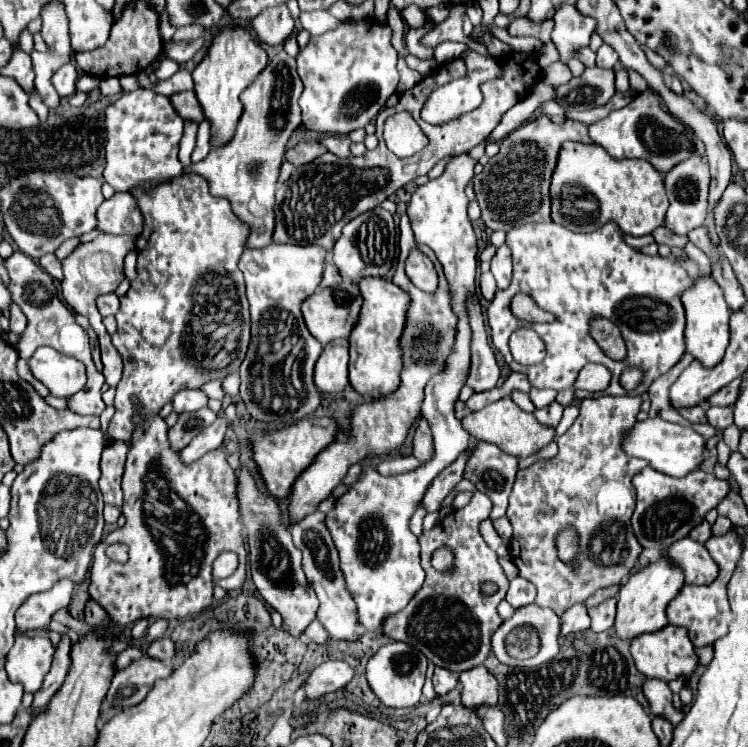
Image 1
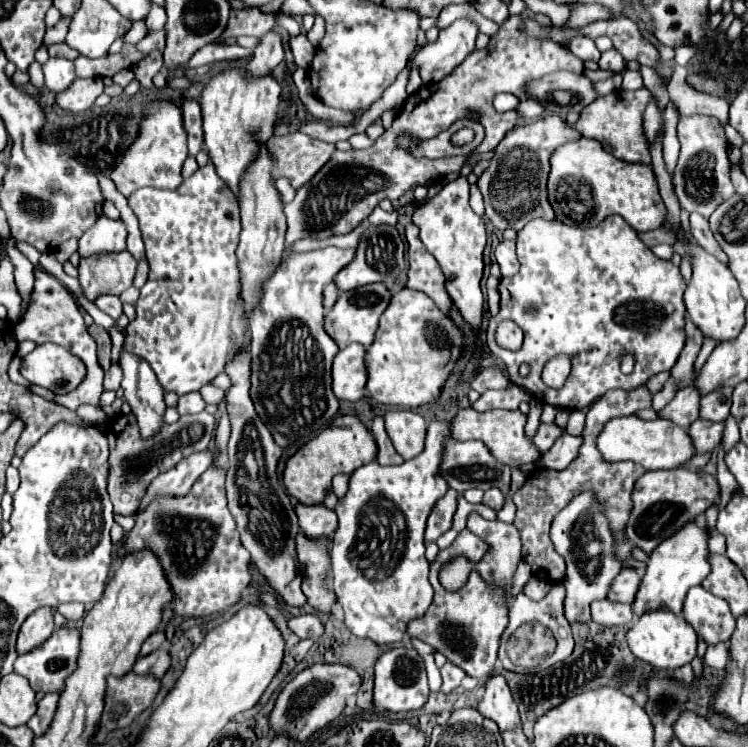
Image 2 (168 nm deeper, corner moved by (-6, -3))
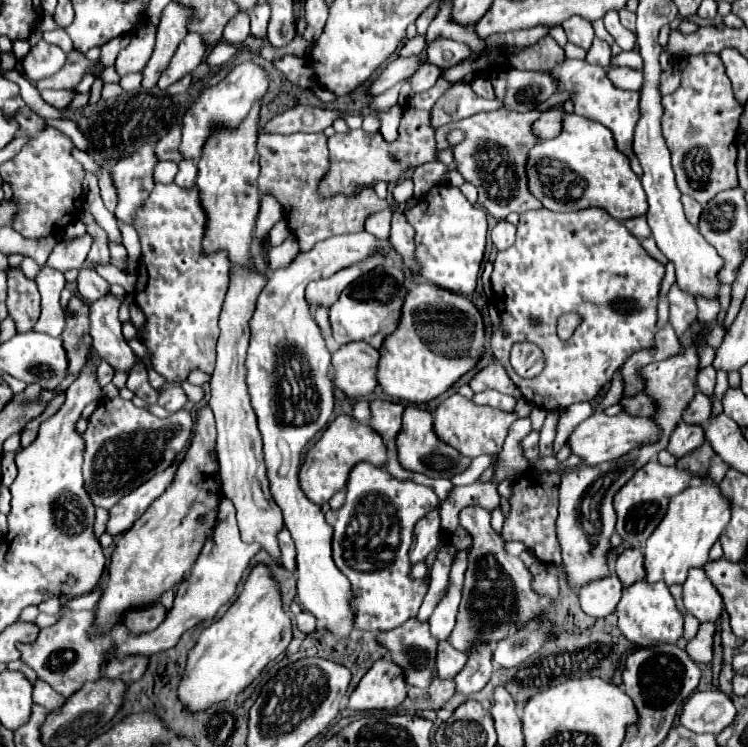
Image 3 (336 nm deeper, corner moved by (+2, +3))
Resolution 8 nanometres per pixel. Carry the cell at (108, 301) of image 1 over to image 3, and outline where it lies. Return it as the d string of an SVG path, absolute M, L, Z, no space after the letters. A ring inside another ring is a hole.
M81 269L77 277L77 287L81 297L89 303L97 301L97 297L103 297L109 291L109 283L101 275L97 275L95 269Z

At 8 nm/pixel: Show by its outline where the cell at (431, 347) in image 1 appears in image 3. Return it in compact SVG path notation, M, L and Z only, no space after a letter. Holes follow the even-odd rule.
M393 211L393 219L391 219L391 243L393 247L403 255L405 267L411 269L413 273L417 273L417 265L413 265L413 227L407 223L405 215L401 211Z

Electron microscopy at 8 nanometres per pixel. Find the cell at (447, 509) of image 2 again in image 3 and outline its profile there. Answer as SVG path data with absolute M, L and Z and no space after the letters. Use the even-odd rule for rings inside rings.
M435 509L433 513L427 513L415 529L415 539L413 539L413 547L409 551L409 561L411 565L425 561L425 557L439 545L439 537L441 537L441 527L439 527L439 511Z

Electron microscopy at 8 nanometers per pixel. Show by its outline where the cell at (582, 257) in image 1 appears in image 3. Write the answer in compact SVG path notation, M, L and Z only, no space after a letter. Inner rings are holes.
M589 207L589 209L579 209L579 211L569 211L569 213L557 213L557 211L549 211L549 209L537 209L537 211L525 211L521 213L521 219L519 219L519 225L517 225L517 241L515 245L511 245L509 249L505 251L499 251L497 253L497 259L495 259L495 269L493 269L493 277L491 277L491 285L493 285L493 295L495 295L495 303L497 303L497 309L499 309L499 315L501 315L501 321L503 321L503 327L493 327L493 337L491 337L491 347L493 347L493 353L495 353L495 359L507 369L507 375L511 377L511 381L519 387L521 395L525 401L533 403L535 407L541 407L545 411L559 411L559 409L567 409L569 405L573 403L581 403L581 401L591 401L597 397L597 393L611 381L613 373L639 349L645 349L645 345L649 345L649 341L653 341L653 333L657 333L657 303L659 303L659 285L661 285L661 279L665 275L665 267L659 263L659 261L653 261L653 257L649 257L649 253L645 253L645 249L641 247L639 239L633 237L625 225L613 217L609 217L609 213L605 213L603 209L597 209L597 207ZM569 311L577 311L581 317L583 317L583 323L577 327L577 331L567 339L567 341L561 341L557 337L557 319ZM537 317L541 319L541 325L533 327L531 325L531 319ZM517 341L531 341L535 345L541 347L541 351L545 353L545 361L547 361L547 367L543 369L541 375L533 377L533 379L523 379L519 377L517 373L513 373L513 367L509 363L509 351L511 351L511 345L517 343Z

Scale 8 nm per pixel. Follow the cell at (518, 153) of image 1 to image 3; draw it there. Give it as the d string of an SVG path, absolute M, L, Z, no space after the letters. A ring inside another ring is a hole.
M497 109L489 113L477 113L453 125L443 125L441 129L435 131L437 147L453 151L457 171L463 175L465 181L477 187L479 205L495 219L505 219L513 211L525 213L529 209L541 209L541 203L527 189L527 173L525 173L527 153L539 141L531 133L531 125L537 117L539 117L537 111L509 113L505 109ZM453 129L461 129L465 133L465 139L455 147L451 147L447 141L447 133Z

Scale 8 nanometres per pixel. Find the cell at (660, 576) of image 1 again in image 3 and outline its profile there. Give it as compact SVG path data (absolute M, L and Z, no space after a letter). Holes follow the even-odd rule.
M701 477L699 487L687 487L683 493L673 495L665 517L661 519L645 547L647 581L665 581L669 587L673 583L685 583L689 569L703 567L707 563L707 553L727 527L729 519L731 501L723 497L721 487L711 477Z

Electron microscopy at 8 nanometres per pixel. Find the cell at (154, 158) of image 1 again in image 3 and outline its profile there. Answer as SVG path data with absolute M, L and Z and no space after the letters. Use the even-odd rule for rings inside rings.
M153 143L143 145L131 157L119 161L111 171L115 177L115 187L119 191L119 205L115 209L115 217L121 223L135 225L135 215L141 205L147 201L153 189L153 165L157 157L153 153Z

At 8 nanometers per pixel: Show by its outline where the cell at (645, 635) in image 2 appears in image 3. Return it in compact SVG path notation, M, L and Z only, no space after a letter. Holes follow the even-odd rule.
M643 579L635 581L631 587L623 587L615 613L619 617L621 633L637 647L677 643L677 639L683 635L683 615L665 583L649 583Z

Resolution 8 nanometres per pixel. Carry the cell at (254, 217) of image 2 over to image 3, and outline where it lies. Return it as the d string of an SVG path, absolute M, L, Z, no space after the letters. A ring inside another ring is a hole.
M259 271L249 273L249 277L231 277L231 285L223 303L219 317L219 341L217 341L217 365L209 379L211 399L209 405L217 421L217 459L221 467L223 493L229 497L237 509L237 523L241 529L243 541L257 541L267 553L275 559L281 557L277 545L277 533L283 529L281 509L269 493L265 461L263 461L263 443L257 429L257 419L249 405L249 395L245 389L245 351L249 341L249 317L253 315L255 301L265 287L267 277Z

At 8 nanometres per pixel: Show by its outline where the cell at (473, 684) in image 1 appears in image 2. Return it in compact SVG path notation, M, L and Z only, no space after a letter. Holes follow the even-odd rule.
M491 675L485 683L483 699L477 705L477 711L495 721L501 731L513 729L519 725L519 711L507 687L507 681L501 675Z

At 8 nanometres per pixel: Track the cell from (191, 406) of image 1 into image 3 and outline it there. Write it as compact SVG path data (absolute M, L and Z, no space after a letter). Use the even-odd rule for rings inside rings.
M173 385L173 387L163 387L159 391L157 405L165 407L169 413L175 413L175 411L179 411L185 405L185 401L187 401L187 397L185 397L183 389L177 387L177 385Z

